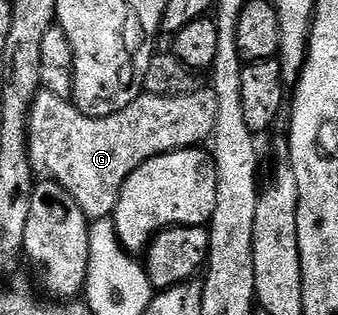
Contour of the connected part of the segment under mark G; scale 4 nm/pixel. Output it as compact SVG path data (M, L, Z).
M209 86L198 87L196 92L189 92L185 96L150 96L148 94L142 94L135 98L135 102L131 102L131 106L127 106L107 118L91 118L90 116L84 116L69 100L55 98L55 94L42 90L34 97L33 109L29 112L29 161L31 162L34 173L36 173L38 177L54 180L59 186L63 186L63 190L67 190L71 194L71 198L75 198L75 202L79 202L83 214L88 216L90 221L104 220L112 217L115 206L117 205L117 199L121 193L123 182L136 168L143 166L143 162L147 162L156 156L162 156L168 152L178 152L184 148L196 148L204 145L206 141L212 137L214 126L215 94L213 93L212 87Z

